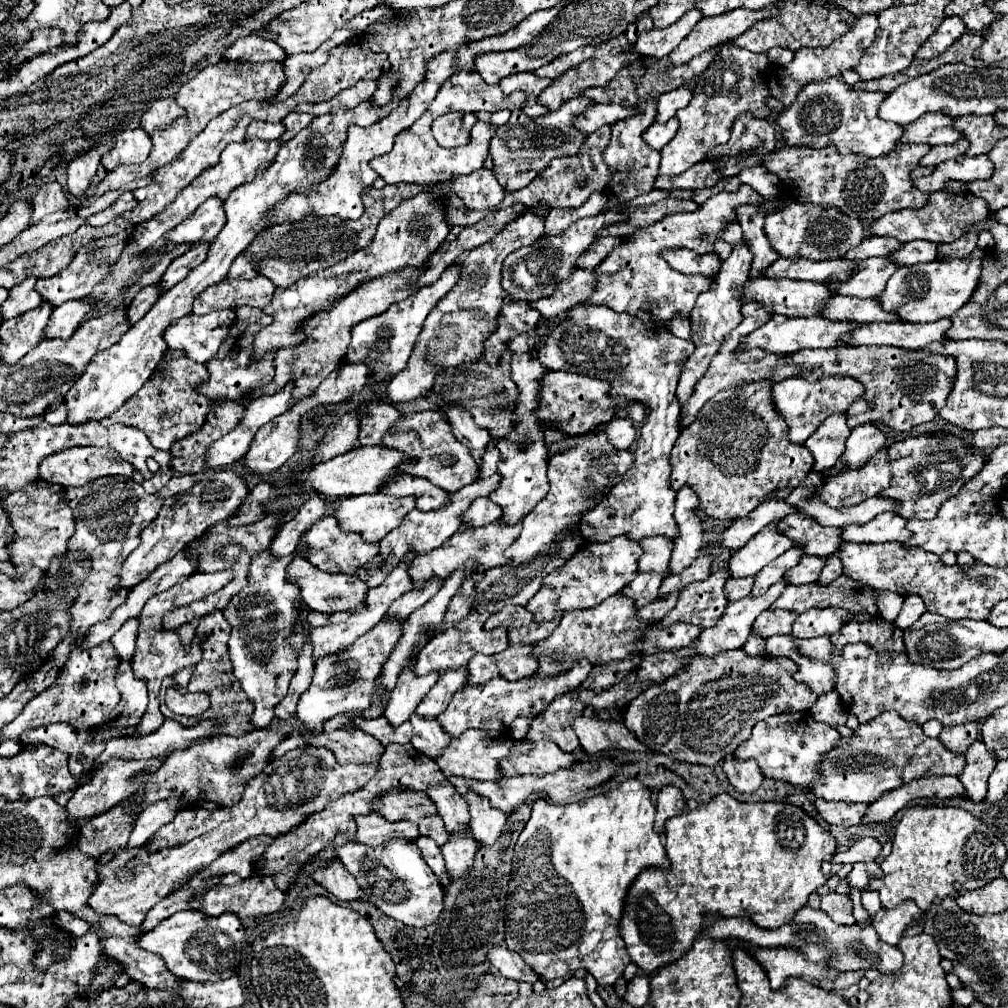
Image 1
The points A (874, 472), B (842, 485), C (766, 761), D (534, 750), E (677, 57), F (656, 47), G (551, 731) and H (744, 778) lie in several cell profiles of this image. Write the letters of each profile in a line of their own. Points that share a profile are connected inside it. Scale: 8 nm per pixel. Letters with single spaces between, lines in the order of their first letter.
A B
C
D
E
F
G
H

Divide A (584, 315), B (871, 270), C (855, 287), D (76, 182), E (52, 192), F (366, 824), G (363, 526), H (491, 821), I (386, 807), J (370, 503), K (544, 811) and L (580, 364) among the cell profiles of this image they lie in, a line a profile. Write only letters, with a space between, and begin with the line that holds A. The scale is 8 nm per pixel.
A L
B C
D
E
F
G J
H
I
K

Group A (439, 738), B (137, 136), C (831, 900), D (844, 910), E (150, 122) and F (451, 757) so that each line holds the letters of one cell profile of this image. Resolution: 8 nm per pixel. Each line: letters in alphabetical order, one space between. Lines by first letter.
A
B
C D
E
F

